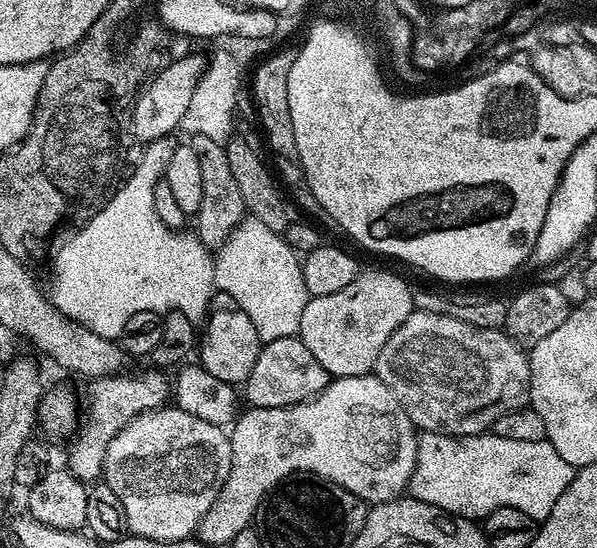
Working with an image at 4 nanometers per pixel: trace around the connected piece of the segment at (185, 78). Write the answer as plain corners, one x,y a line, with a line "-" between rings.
185,55
174,58
163,70
158,71
138,94
131,116
131,135
141,139
142,144
149,143
164,135
173,135
176,127
186,118
188,105
199,85
201,75
206,69
207,59
203,55

